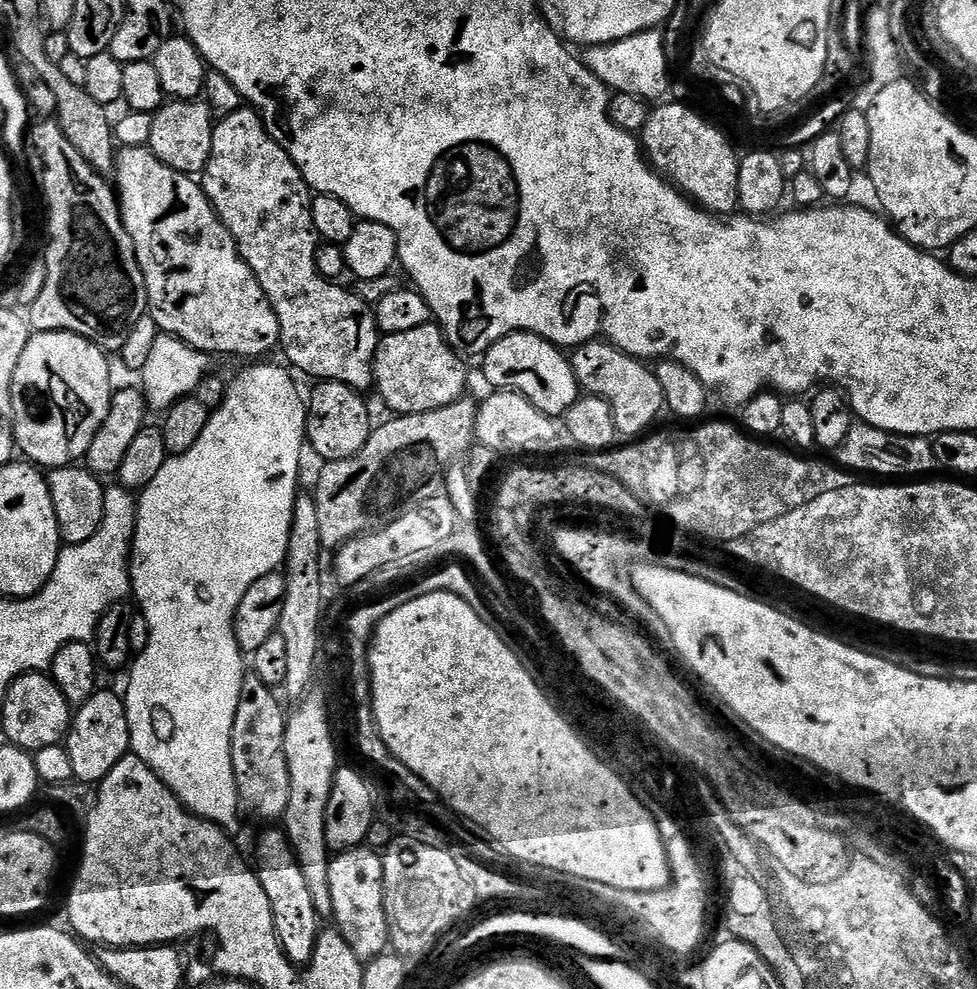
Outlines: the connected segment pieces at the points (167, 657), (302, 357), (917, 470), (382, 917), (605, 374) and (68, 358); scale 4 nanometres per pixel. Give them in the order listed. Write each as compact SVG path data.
M268 362L253 363L256 364L253 368L237 374L236 381L233 384L231 381L227 385L222 406L214 409L209 415L202 434L198 434L198 442L194 442L194 446L190 446L190 450L186 450L181 456L169 455L162 470L158 470L154 482L147 484L139 493L136 506L136 529L130 557L131 595L134 600L136 596L137 602L140 603L139 615L144 616L149 626L149 641L146 648L131 661L132 677L128 680L128 692L123 693L130 726L131 755L142 758L142 762L146 762L150 770L158 774L162 783L180 799L180 803L188 811L199 816L201 820L209 820L212 824L218 825L229 834L236 834L239 830L242 812L230 754L230 734L234 730L234 714L238 714L238 698L242 694L246 675L246 656L238 646L234 618L250 586L254 586L258 578L266 578L266 574L277 571L283 565L284 555L288 549L290 526L294 518L294 502L298 495L296 487L300 484L300 451L306 448L308 422L306 400L303 395L300 397L300 392L292 381L293 373L287 367L284 369L276 364L264 363Z
M241 106L228 117L215 121L210 162L202 173L202 187L212 203L212 209L220 215L220 221L236 239L240 257L248 263L254 278L272 304L280 327L279 347L284 348L284 356L289 360L287 363L297 373L300 371L313 376L313 381L333 380L361 394L367 393L367 388L371 389L374 384L372 363L382 335L376 326L373 305L367 304L351 287L343 288L343 283L327 280L318 274L318 237L312 221L313 193L290 154L286 154L286 150L282 150L282 146L270 138L264 120L255 108Z
M863 422L853 423L842 446L836 448L834 460L849 473L865 472L868 478L924 478L927 472L937 471L938 468L929 437L894 434Z
M367 846L337 851L329 859L330 898L334 902L334 924L346 938L350 950L362 962L377 960L389 951L388 919L384 905L384 857Z
M601 338L580 345L571 353L570 359L581 389L589 396L602 398L602 402L610 406L614 426L621 437L643 437L651 429L648 427L659 418L660 412L665 411L662 382L658 382L655 371L645 361L627 356L607 340Z
M37 332L29 335L26 342L26 350L22 350L22 358L18 358L18 366L14 370L14 378L12 379L12 439L15 447L19 451L21 448L28 455L25 457L31 463L41 469L51 470L64 468L67 464L75 464L87 457L90 450L90 442L94 442L94 434L98 434L98 426L102 426L102 422L106 422L106 414L110 414L114 383L112 384L112 372L108 369L107 359L109 360L109 357L103 348L99 348L96 344L90 343L86 338L82 338L73 332Z

